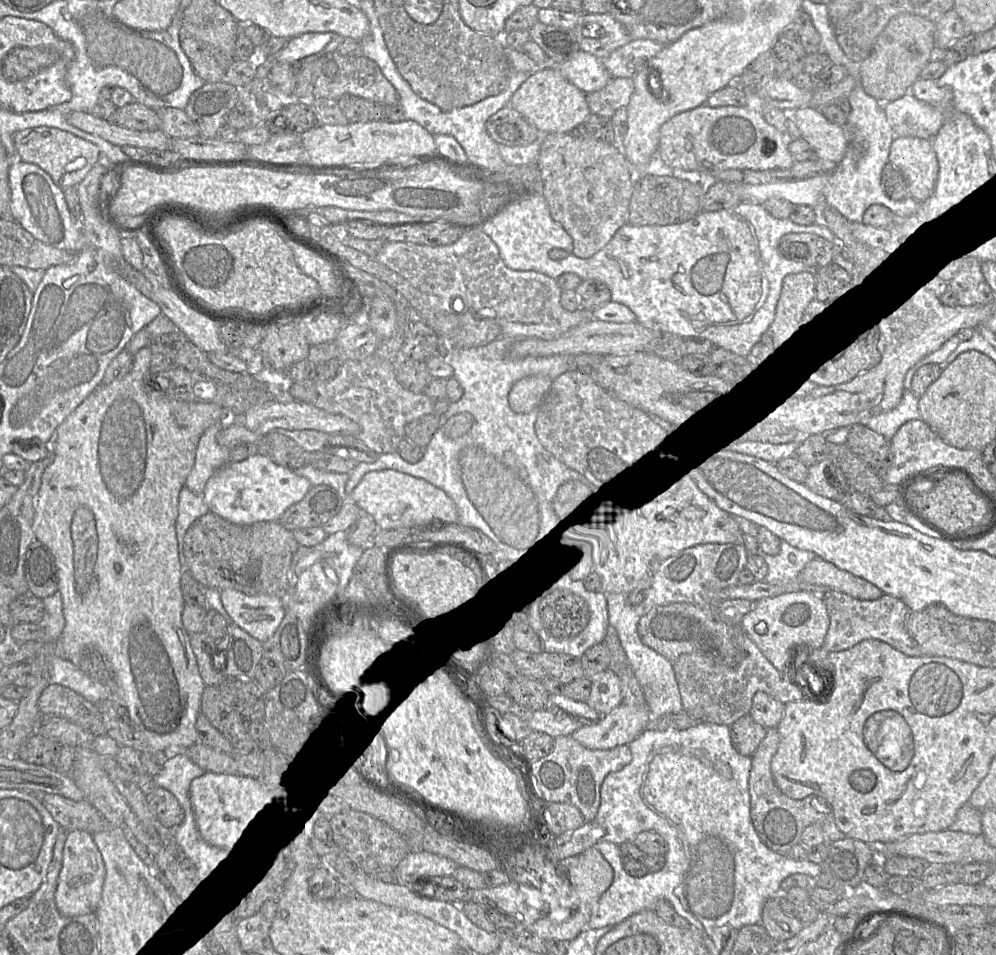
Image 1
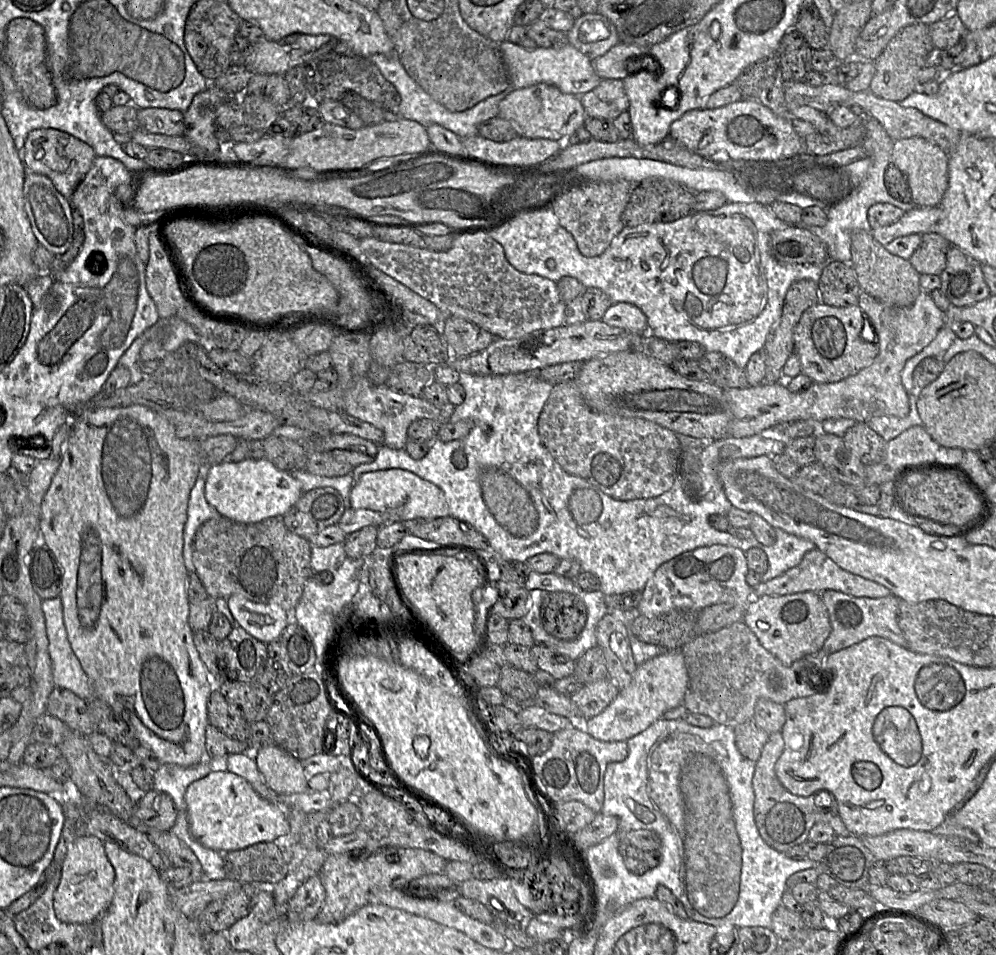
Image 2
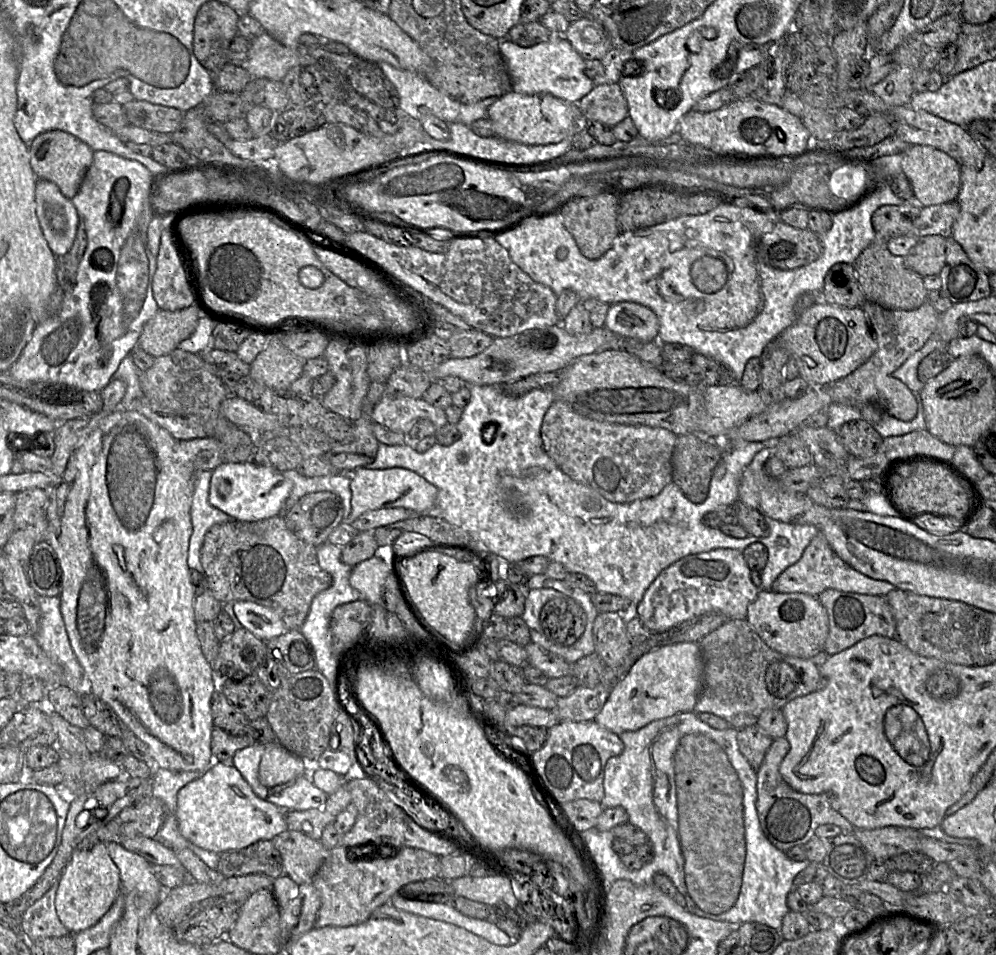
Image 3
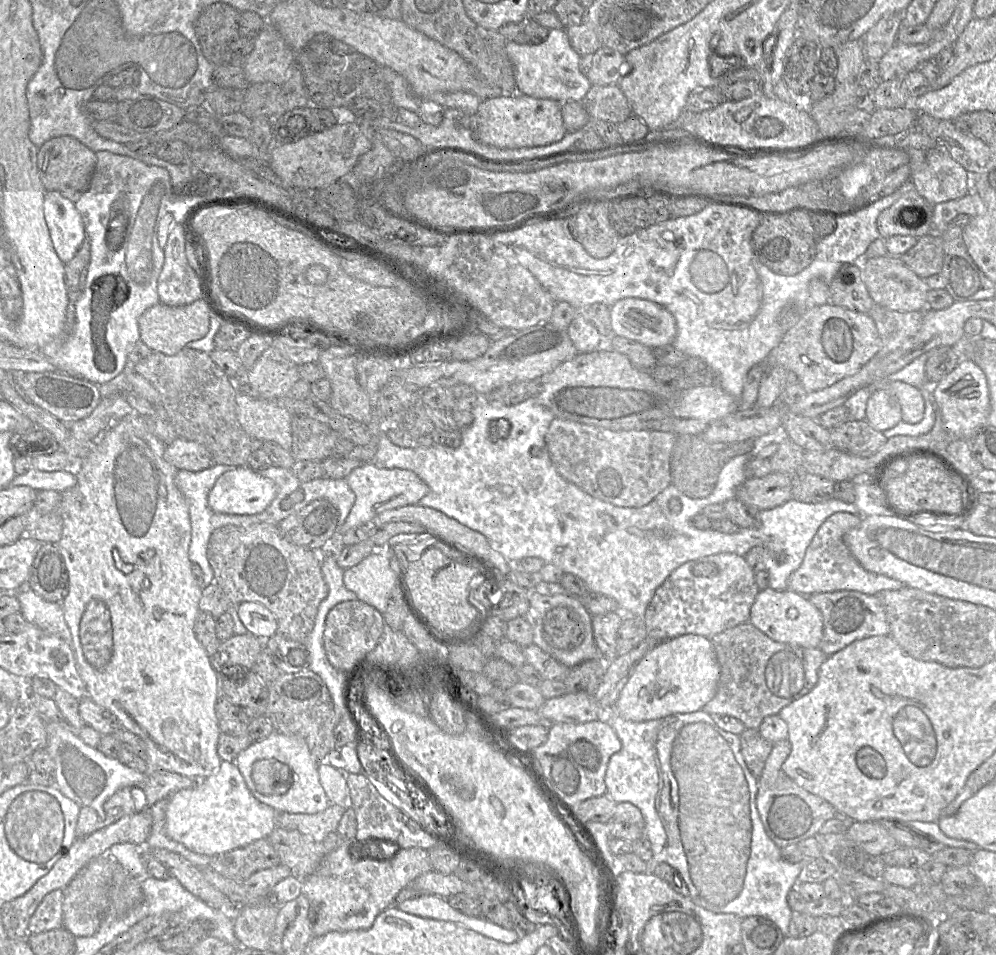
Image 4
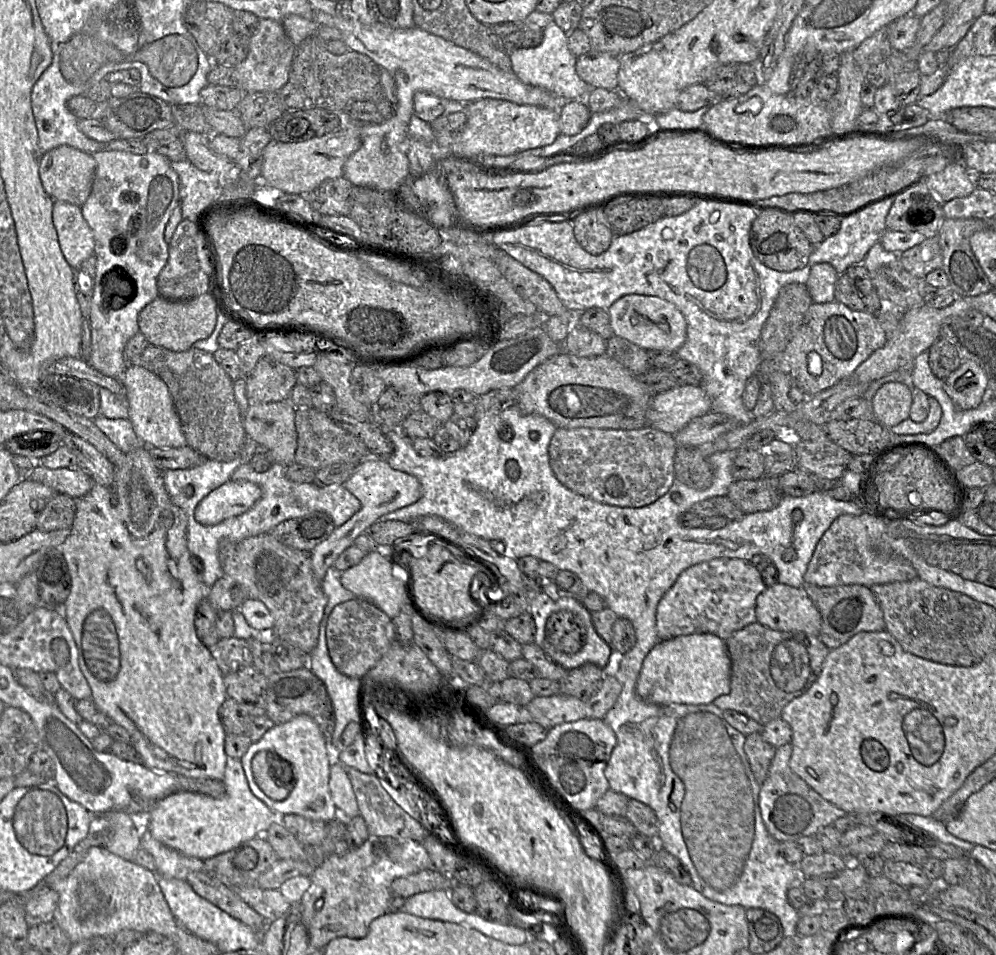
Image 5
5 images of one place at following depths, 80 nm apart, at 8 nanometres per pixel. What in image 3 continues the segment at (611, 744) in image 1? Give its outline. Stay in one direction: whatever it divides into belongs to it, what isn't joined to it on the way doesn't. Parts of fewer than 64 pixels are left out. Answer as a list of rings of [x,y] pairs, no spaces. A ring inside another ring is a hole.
[[[682,642],[654,649],[639,658],[628,674],[611,689],[608,700],[594,721],[620,735],[637,731],[656,720],[692,712],[701,690],[702,676],[699,643]]]

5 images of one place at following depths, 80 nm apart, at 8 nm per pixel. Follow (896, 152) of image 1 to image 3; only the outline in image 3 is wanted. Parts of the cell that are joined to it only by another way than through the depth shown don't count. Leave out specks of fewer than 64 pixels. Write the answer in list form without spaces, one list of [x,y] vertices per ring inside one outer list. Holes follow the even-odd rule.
[[[910,145],[902,152],[901,167],[912,186],[914,202],[921,207],[957,200],[961,185],[961,165],[944,151],[929,145]]]

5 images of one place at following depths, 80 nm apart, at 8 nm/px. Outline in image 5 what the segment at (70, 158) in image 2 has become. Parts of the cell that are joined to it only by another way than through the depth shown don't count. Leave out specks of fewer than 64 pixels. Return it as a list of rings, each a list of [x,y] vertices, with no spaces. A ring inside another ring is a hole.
[[[68,145],[45,152],[39,165],[39,175],[46,193],[55,201],[64,201],[79,207],[91,193],[95,171],[96,160],[91,153]]]

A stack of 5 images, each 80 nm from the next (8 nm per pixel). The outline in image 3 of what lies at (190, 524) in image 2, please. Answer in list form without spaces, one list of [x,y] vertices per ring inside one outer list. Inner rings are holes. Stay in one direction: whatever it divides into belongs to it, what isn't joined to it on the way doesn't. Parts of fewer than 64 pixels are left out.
[[[211,470],[197,471],[190,508],[192,534],[189,540],[187,564],[190,569],[204,574],[200,561],[200,549],[206,532],[214,524],[237,521],[223,511],[210,505],[208,501]]]

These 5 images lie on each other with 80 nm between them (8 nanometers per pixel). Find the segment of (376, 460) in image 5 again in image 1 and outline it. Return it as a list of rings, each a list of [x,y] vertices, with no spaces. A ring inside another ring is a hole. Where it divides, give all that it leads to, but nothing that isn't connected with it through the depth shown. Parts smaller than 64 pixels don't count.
[[[392,469],[365,474],[349,500],[372,515],[378,529],[430,527],[458,522],[457,506],[445,491],[424,479]]]

